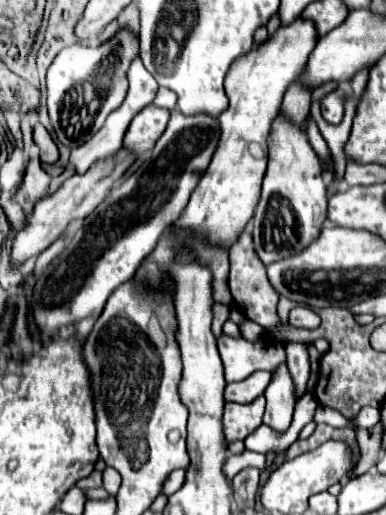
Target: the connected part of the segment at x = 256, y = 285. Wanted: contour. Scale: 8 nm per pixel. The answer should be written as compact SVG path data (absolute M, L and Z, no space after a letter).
M249 228L239 236L239 240L231 246L229 250L229 264L231 264L231 272L229 272L229 288L233 294L233 300L237 302L239 310L253 322L257 322L263 328L271 328L275 326L277 314L275 314L275 306L279 300L279 294L271 288L267 274L265 274L265 266L261 264L261 260L257 258L255 250L253 250L253 240L251 240L251 232Z

